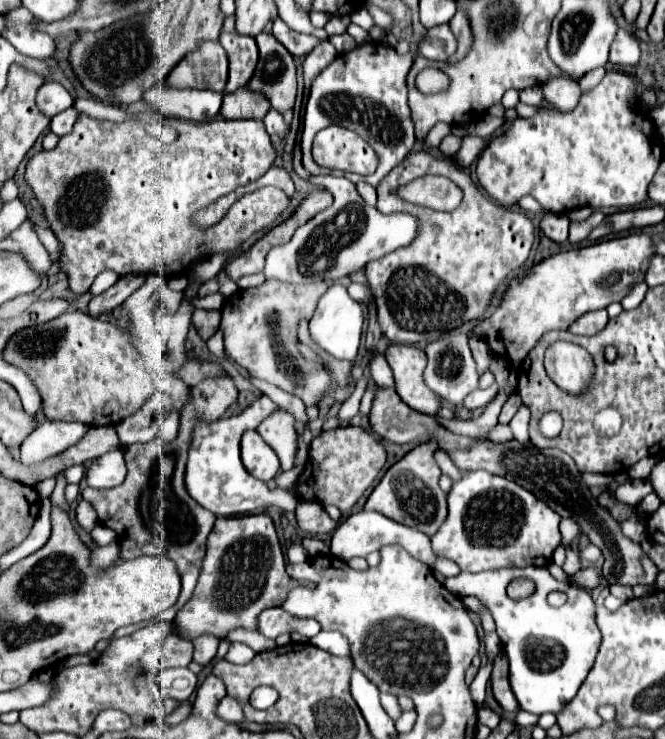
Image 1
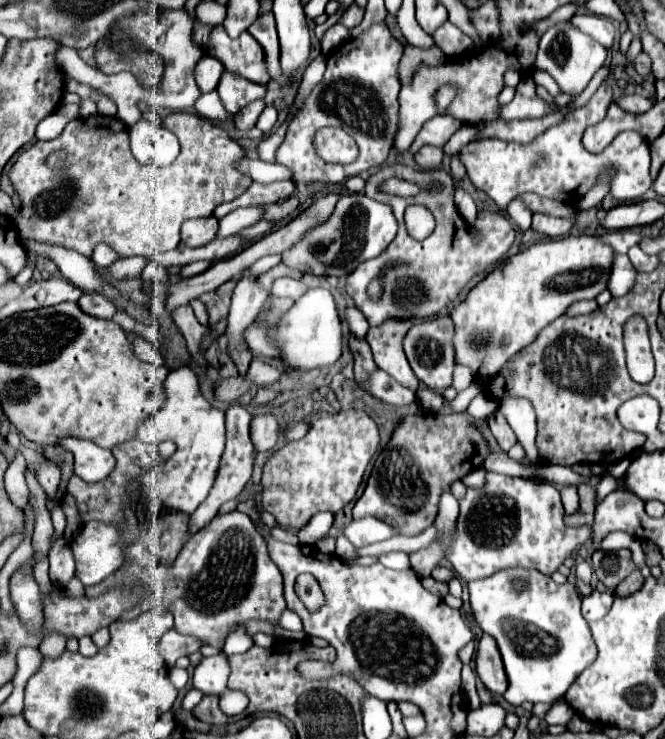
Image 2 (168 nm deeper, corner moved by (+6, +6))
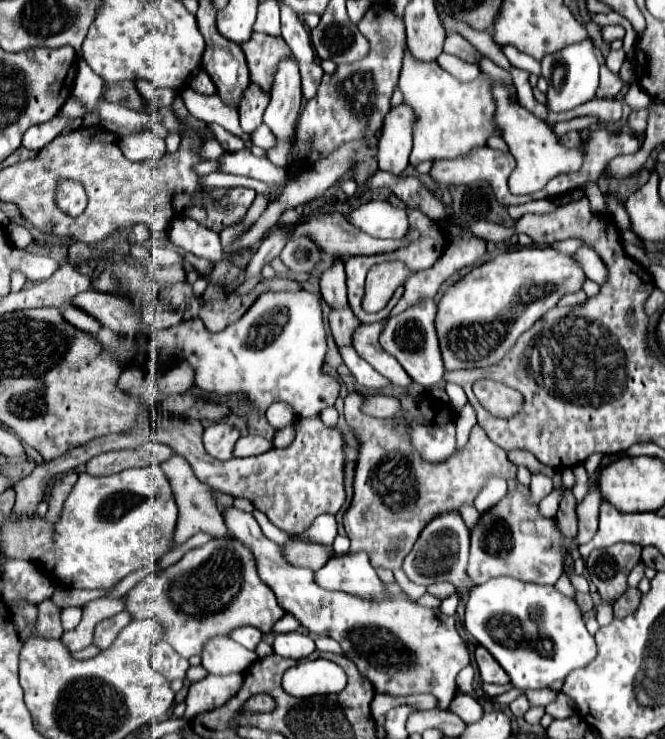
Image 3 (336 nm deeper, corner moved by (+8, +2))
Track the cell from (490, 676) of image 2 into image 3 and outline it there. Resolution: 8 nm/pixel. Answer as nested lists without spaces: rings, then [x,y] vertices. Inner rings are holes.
[[[484,646],[476,648],[474,658],[476,658],[478,670],[480,670],[480,678],[484,682],[490,682],[490,684],[508,684],[510,682],[508,674],[502,670],[502,666],[498,666],[498,662],[494,662],[492,654]]]

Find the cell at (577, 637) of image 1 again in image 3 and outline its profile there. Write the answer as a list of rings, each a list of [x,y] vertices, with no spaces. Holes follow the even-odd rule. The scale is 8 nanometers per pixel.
[[[506,576],[492,578],[470,590],[464,626],[496,658],[518,690],[552,686],[570,672],[588,666],[598,652],[576,600],[560,594],[554,586],[528,584]]]

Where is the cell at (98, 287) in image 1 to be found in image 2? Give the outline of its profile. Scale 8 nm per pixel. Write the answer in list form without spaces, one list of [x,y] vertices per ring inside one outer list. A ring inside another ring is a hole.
[[[98,244],[96,248],[94,248],[94,254],[92,254],[92,260],[98,264],[98,266],[110,266],[110,264],[114,264],[116,260],[120,258],[120,254],[114,250],[114,248],[110,248],[108,244]]]

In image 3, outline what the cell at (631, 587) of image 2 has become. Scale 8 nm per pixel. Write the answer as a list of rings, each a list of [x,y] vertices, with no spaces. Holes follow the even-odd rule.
[[[628,588],[612,606],[614,606],[614,616],[624,618],[632,614],[640,604],[640,590],[638,588]]]

